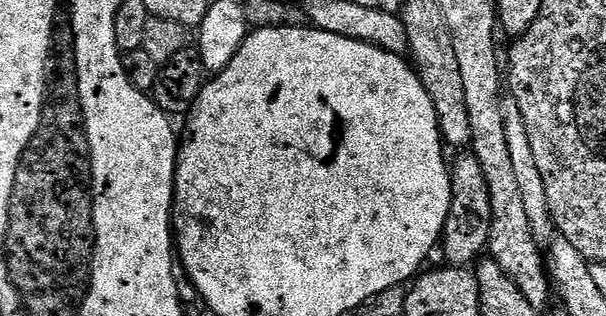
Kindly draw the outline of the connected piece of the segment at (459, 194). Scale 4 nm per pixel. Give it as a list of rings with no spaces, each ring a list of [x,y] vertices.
[[[462,152],[458,157],[461,158],[457,162],[454,160],[451,165],[451,195],[453,198],[447,215],[447,223],[441,232],[439,249],[440,252],[445,252],[445,257],[449,260],[446,262],[450,266],[469,267],[486,252],[489,243],[491,199],[487,191],[487,183],[483,179],[483,171],[472,152]]]

